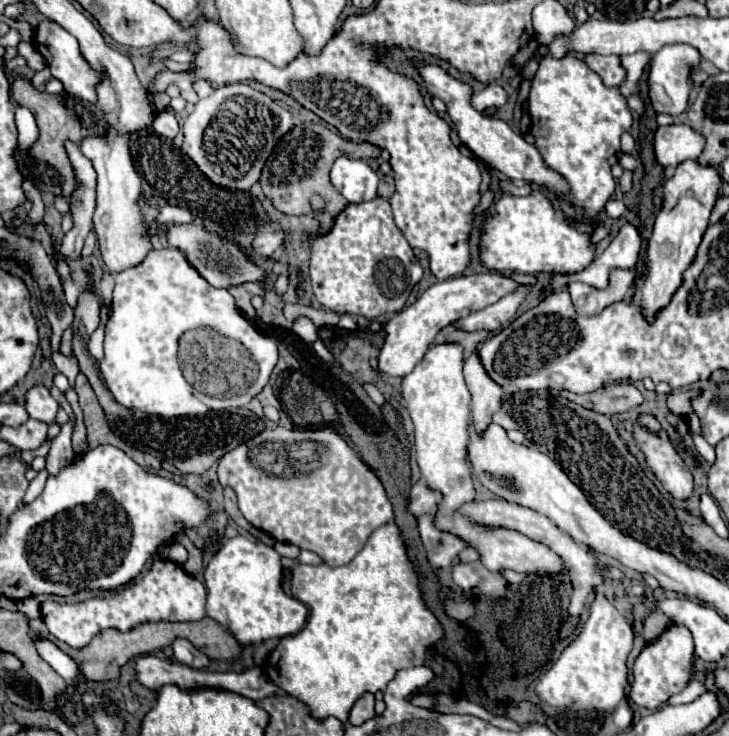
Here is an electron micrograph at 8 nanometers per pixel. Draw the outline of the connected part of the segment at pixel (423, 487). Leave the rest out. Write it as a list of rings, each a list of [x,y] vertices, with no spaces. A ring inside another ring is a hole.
[[[419,478],[409,494],[409,512],[419,518],[425,512],[431,512],[437,508],[437,504],[443,500],[443,494],[439,490],[433,490],[423,478]]]

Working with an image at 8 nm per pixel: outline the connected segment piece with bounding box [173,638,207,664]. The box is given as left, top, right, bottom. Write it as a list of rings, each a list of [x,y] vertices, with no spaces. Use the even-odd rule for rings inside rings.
[[[177,638],[173,640],[173,654],[175,654],[175,658],[179,660],[179,662],[183,662],[183,664],[189,664],[189,662],[205,662],[207,658],[205,658],[205,654],[195,654],[195,648],[193,648],[193,644],[189,644],[187,640],[179,640],[179,644],[177,644]]]

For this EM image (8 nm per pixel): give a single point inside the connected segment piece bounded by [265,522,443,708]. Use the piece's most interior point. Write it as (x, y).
(371, 613)

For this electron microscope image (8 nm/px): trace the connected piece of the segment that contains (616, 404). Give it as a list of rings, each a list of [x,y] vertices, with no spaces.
[[[613,384],[613,386],[607,386],[605,390],[597,390],[593,394],[583,394],[583,396],[565,392],[565,390],[561,394],[583,408],[589,408],[607,416],[627,412],[631,408],[637,408],[643,402],[641,392],[631,384]]]

